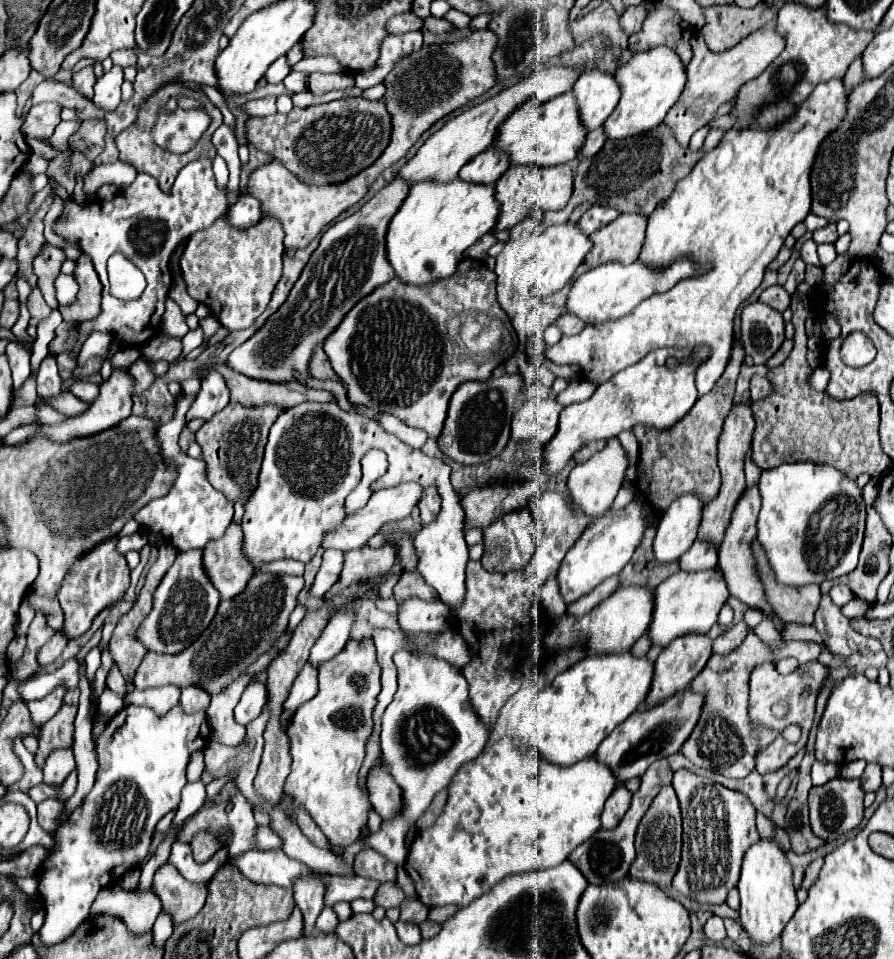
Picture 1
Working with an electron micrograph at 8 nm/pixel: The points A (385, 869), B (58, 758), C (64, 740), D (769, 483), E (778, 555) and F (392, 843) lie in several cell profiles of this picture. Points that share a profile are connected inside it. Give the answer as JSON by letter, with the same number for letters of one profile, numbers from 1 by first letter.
{"A":1,"B":2,"C":3,"D":4,"E":4,"F":5}

